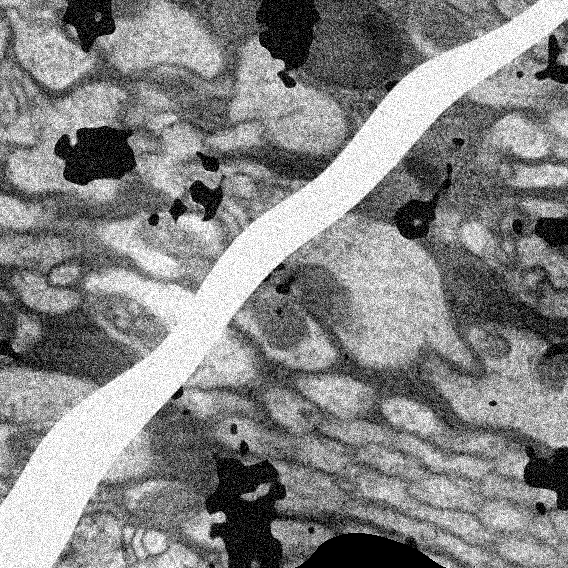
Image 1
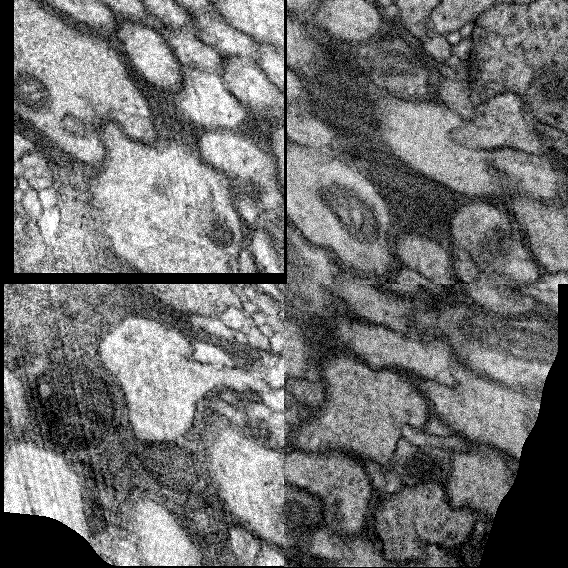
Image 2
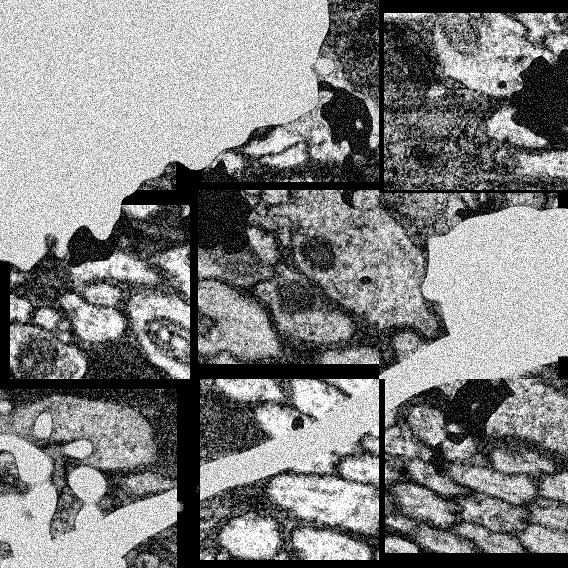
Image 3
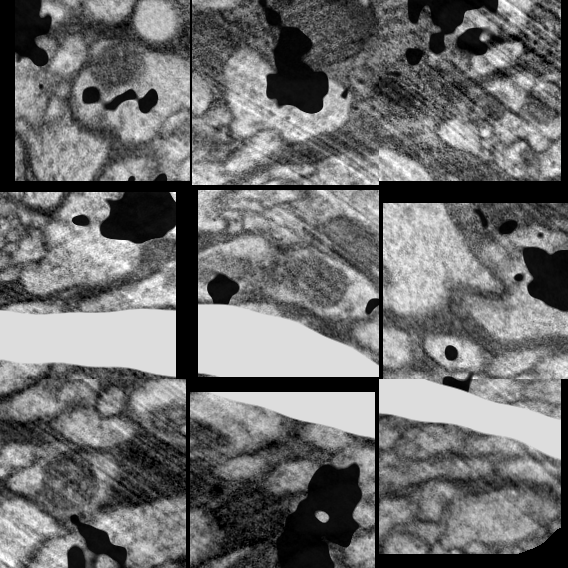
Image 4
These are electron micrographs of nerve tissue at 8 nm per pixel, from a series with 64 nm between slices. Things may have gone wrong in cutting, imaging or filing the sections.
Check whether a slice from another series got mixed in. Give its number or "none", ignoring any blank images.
none

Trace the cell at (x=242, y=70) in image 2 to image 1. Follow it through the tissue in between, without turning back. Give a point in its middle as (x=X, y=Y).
(x=292, y=413)

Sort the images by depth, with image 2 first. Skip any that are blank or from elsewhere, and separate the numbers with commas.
2, 3, 1, 4

